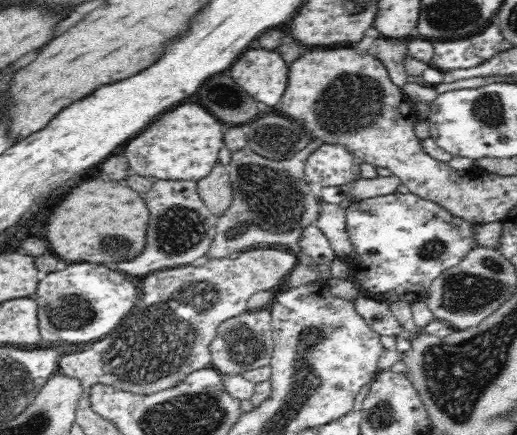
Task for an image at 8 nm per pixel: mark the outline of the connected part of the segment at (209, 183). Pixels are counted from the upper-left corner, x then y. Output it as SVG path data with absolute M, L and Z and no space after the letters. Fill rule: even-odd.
M219 160L210 174L196 181L196 188L204 204L210 212L221 217L230 206L233 199L233 188L228 169Z

